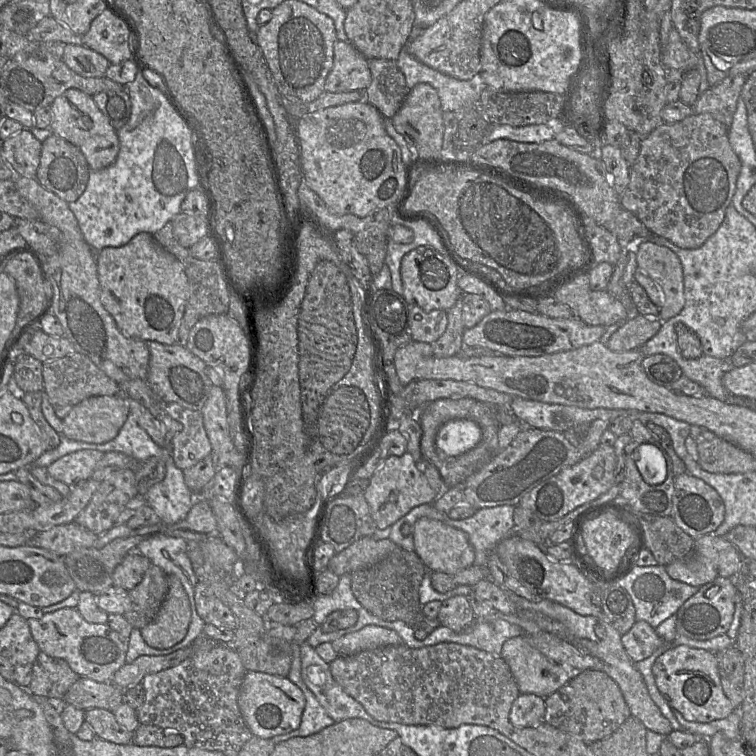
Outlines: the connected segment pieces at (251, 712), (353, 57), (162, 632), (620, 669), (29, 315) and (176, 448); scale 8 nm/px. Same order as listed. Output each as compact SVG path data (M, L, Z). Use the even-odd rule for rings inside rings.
M247 671L240 686L238 706L252 735L269 739L296 730L302 720L306 699L302 690L288 677Z
M337 40L333 66L326 78L325 91L366 90L372 81L368 59L349 41Z
M167 574L168 592L152 622L140 629L144 641L153 648L166 649L181 642L191 622L187 593L174 574Z
M604 655L603 671L619 686L630 709L631 715L639 719L647 730L667 736L671 731L670 722L662 715L660 709L651 699L644 678L632 661L621 661L612 655Z
M28 253L11 259L4 267L16 284L20 299L16 324L10 337L17 336L21 329L45 307L46 299L37 264Z
M175 403L166 404L165 410L182 426L182 430L170 441L170 452L177 468L185 470L212 455L200 411L192 411Z

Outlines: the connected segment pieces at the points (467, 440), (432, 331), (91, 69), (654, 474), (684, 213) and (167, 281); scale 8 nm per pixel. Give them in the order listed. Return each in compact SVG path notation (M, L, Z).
M466 419L451 420L439 428L436 447L441 454L456 457L474 448L479 437L480 430L475 422Z
M409 306L408 320L412 341L431 344L444 333L447 313L444 310L426 313L418 306Z
M65 44L61 60L75 73L86 78L105 77L110 62L84 45Z
M643 442L638 445L632 452L632 459L636 463L645 482L651 485L658 485L665 481L667 477L668 463L671 465L671 474L673 474L672 461L668 454L661 447L654 444Z
M708 113L691 114L685 119L674 124L662 123L650 134L642 137L640 142L639 155L629 168L629 184L622 195L619 196L621 206L633 213L654 235L666 238L674 245L683 249L696 249L713 235L724 220L726 209L732 203L736 191L737 179L741 171L741 162L732 147L728 138L728 129L712 115Z
M140 232L123 246L97 251L100 301L127 337L175 344L189 296L182 264L147 232Z

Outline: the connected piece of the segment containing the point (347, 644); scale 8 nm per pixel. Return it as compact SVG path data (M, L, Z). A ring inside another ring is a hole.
M368 625L359 631L342 636L332 642L338 656L349 656L382 646L401 645L402 638L389 628Z

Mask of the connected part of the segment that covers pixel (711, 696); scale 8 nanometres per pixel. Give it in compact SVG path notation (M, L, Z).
M669 646L654 662L652 672L655 683L666 699L668 705L678 710L688 721L708 723L714 720L726 718L737 711L731 701L725 695L716 653L689 646Z

